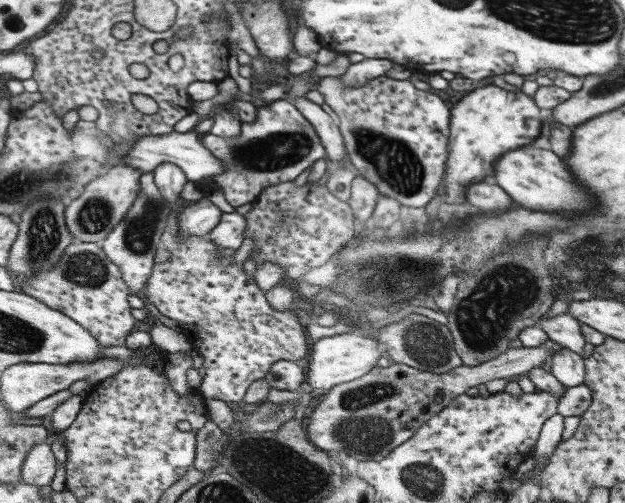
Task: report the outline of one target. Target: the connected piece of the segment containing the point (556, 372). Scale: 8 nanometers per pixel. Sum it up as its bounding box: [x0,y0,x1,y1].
[550,347,584,387]

